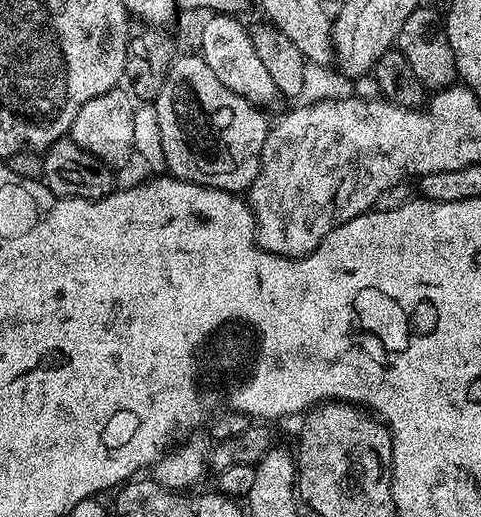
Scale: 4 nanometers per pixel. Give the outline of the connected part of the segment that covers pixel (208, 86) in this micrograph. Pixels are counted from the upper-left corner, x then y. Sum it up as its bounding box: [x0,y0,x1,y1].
[155,53,270,192]

